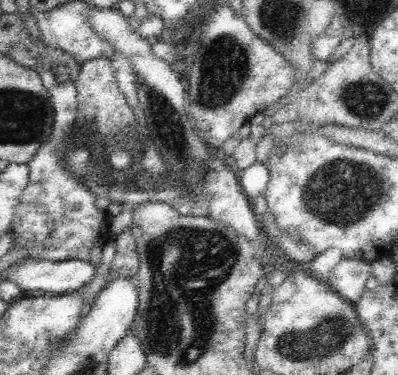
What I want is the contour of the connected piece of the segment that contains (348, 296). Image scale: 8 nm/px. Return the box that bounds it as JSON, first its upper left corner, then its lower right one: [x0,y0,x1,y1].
[326,257,370,304]

